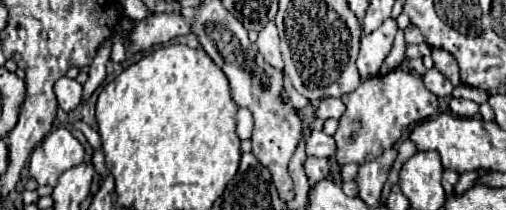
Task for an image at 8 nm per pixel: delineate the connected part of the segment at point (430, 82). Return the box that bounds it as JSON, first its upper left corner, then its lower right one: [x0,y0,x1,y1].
[423,68,451,96]

